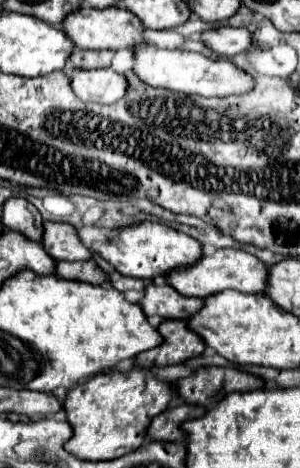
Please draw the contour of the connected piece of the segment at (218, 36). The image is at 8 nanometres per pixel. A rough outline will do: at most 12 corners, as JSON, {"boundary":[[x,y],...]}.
{"boundary":[[241,27],[203,31],[201,41],[219,57],[233,57],[251,45]]}

